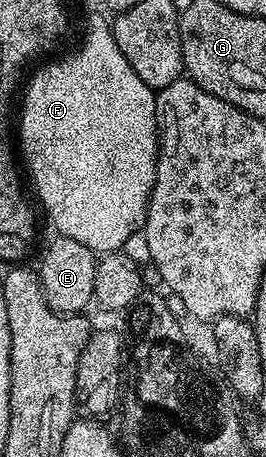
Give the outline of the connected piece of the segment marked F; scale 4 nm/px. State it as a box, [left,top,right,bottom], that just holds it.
[19,16,157,254]

